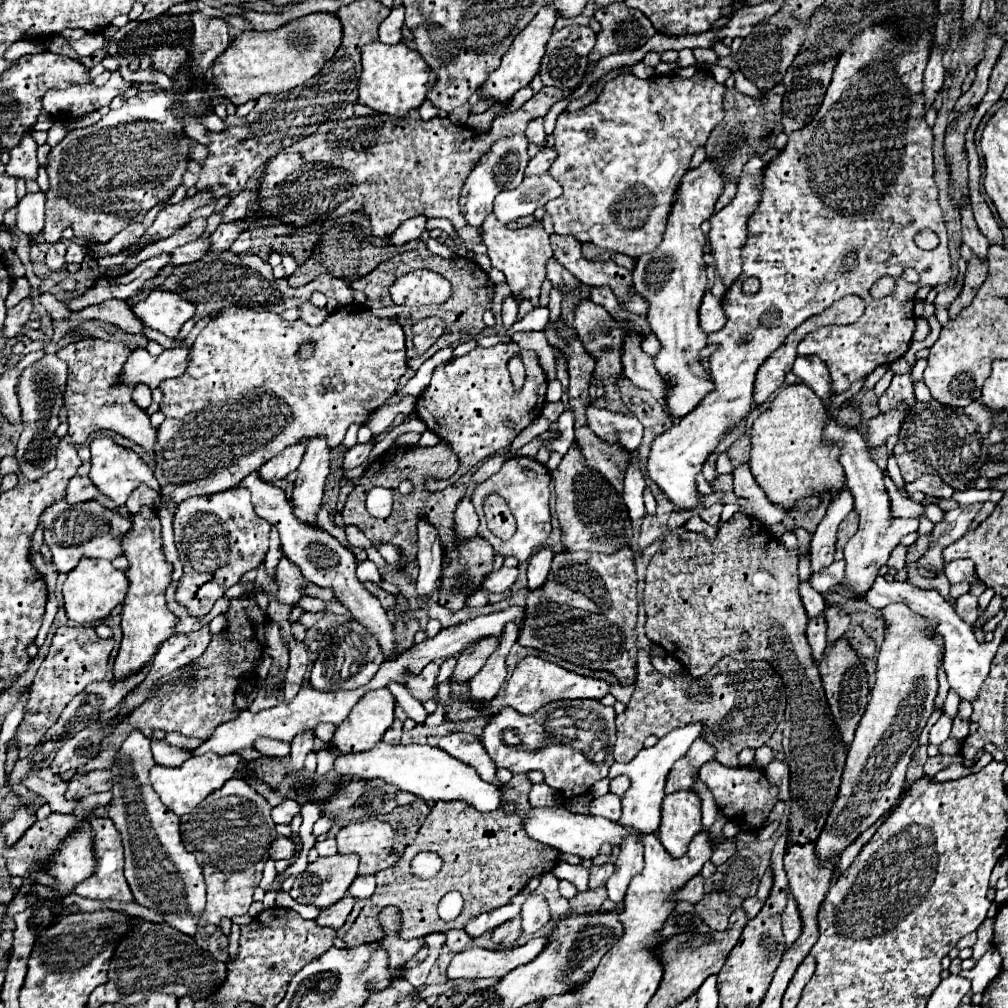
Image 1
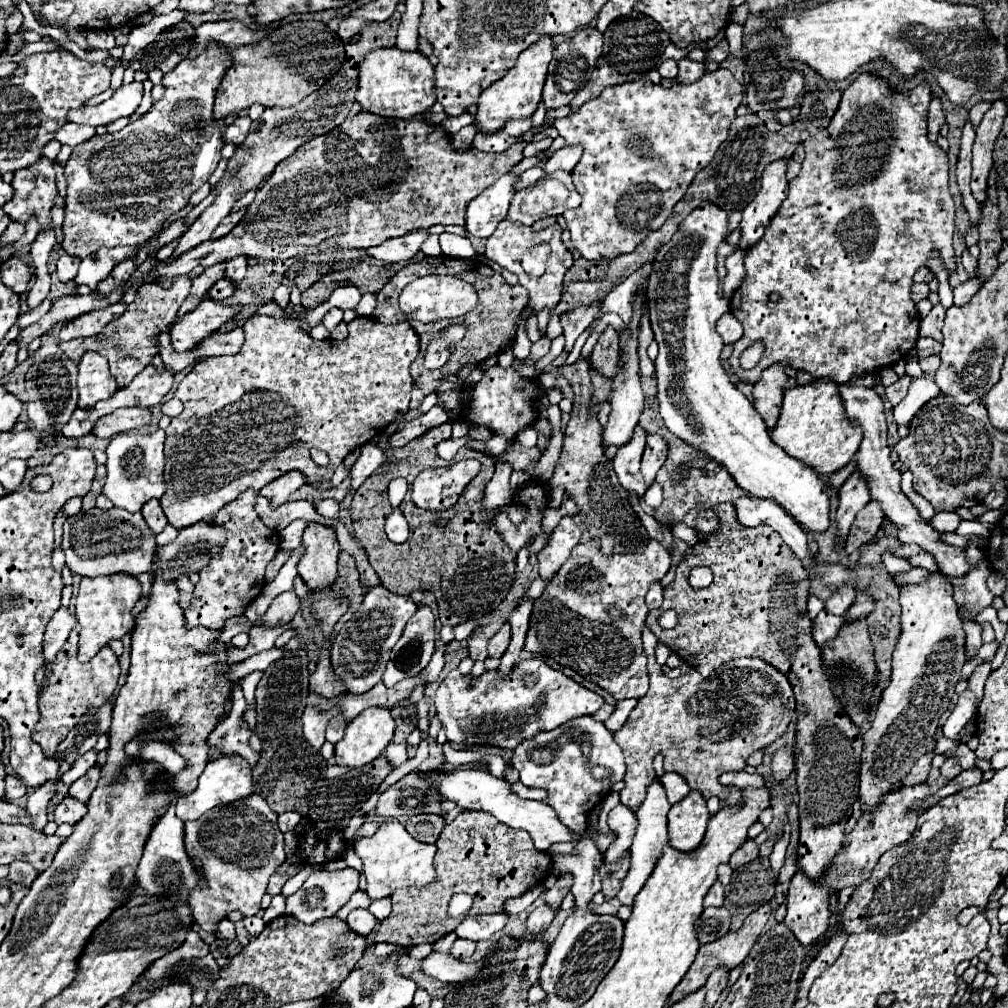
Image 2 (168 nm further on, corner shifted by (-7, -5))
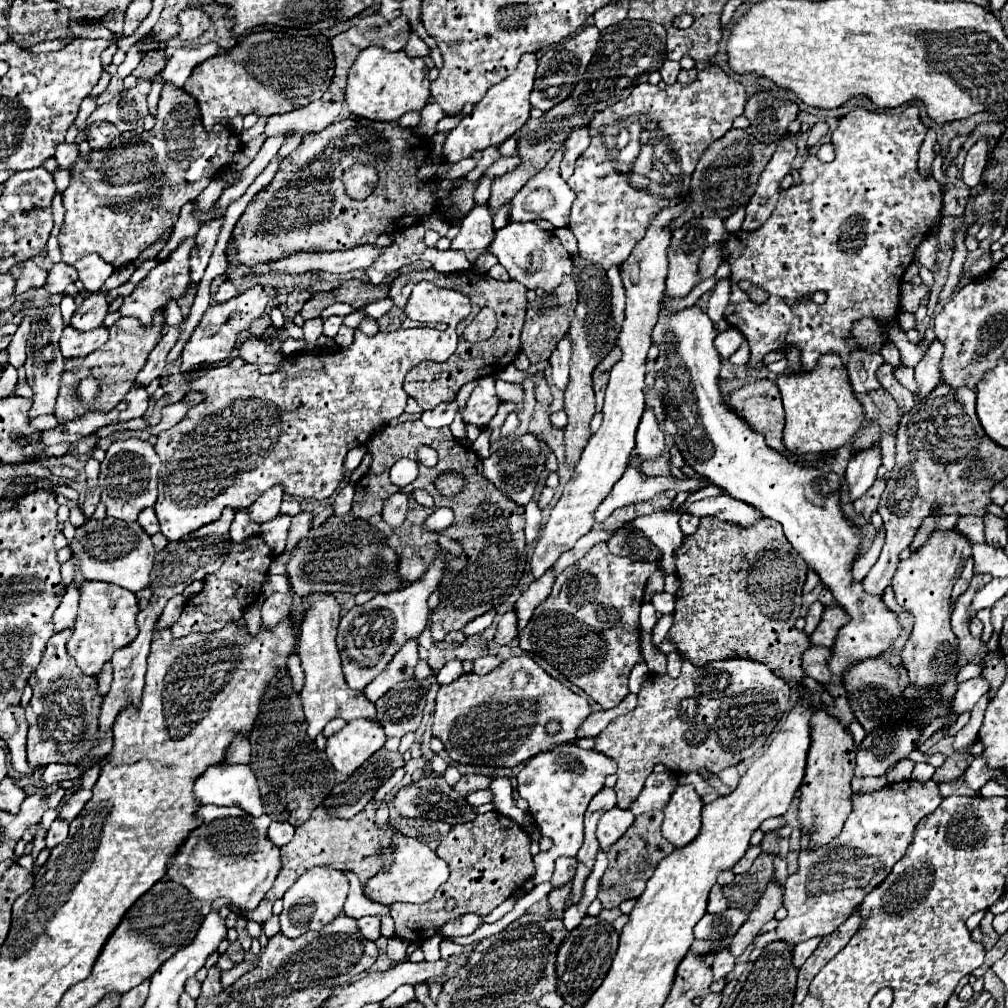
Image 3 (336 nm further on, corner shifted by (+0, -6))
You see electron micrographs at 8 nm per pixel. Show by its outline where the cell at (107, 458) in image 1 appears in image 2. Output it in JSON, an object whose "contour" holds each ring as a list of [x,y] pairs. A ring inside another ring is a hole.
{"contour":[[[117,435],[107,447],[107,479],[103,485],[103,495],[113,501],[115,507],[125,511],[139,511],[149,499],[161,497],[165,493],[163,483],[163,445],[147,443],[149,435]]]}

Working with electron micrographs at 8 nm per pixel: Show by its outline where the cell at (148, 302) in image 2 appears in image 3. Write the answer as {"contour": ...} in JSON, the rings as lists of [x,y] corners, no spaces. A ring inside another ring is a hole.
{"contour":[[[156,314],[154,322],[150,328],[144,328],[136,318],[120,318],[112,328],[110,328],[110,338],[108,342],[88,354],[86,358],[74,358],[68,360],[68,364],[64,366],[64,374],[60,380],[60,392],[58,392],[58,400],[56,400],[56,418],[58,424],[64,424],[72,418],[80,418],[80,414],[86,414],[90,410],[96,412],[108,412],[112,410],[118,402],[124,400],[124,394],[134,386],[136,374],[142,370],[144,362],[148,360],[148,354],[154,350],[154,346],[158,344],[158,340],[162,338],[162,328],[164,328],[164,314]],[[80,378],[96,378],[100,384],[100,394],[92,400],[92,402],[76,402],[76,382],[80,382]]]}

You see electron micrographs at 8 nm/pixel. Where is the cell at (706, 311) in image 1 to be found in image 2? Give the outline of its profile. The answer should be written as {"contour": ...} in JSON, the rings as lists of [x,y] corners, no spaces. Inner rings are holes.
{"contour":[[[723,313],[723,317],[719,317],[719,321],[717,321],[717,333],[723,337],[725,343],[733,343],[733,341],[741,339],[743,329],[733,313]]]}

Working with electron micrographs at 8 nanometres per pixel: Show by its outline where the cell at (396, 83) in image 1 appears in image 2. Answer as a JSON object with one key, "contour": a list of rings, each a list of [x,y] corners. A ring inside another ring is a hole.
{"contour":[[[397,47],[375,49],[365,55],[359,67],[359,91],[355,99],[361,103],[363,111],[383,117],[411,119],[415,115],[421,115],[435,103],[433,65],[419,51],[405,53]]]}

